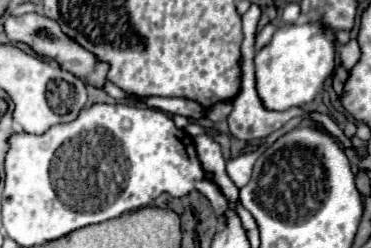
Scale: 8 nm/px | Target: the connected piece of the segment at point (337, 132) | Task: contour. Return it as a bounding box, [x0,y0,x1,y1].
[311,113,355,151]

